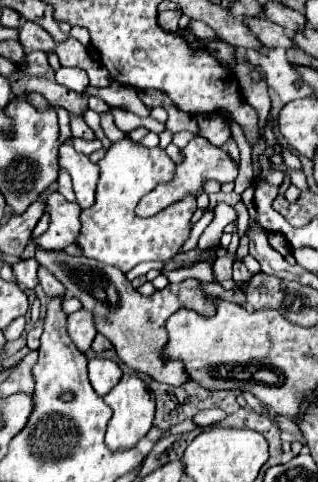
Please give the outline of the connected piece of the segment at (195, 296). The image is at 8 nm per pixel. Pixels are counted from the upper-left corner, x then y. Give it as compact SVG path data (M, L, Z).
M36 250L36 260L66 286L68 296L78 298L86 310L94 312L96 330L102 332L112 342L118 358L126 366L130 366L134 372L148 374L154 380L170 386L180 386L188 382L188 374L184 372L180 360L164 360L162 350L164 344L168 342L168 332L164 324L168 316L172 316L172 312L188 308L198 312L200 316L212 316L212 312L216 310L216 304L210 302L212 296L204 292L202 284L196 278L188 278L180 284L168 284L164 290L154 292L152 296L142 296L114 266L104 266L96 260L88 260L82 256L66 256L64 252L46 252L46 250Z

